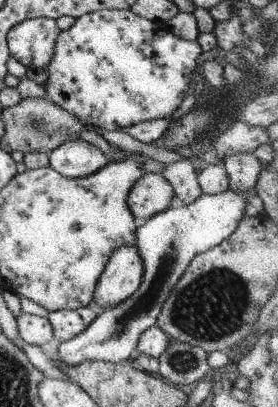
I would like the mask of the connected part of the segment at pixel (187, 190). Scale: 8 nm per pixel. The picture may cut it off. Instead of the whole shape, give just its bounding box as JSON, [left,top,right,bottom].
[160,159,202,204]

